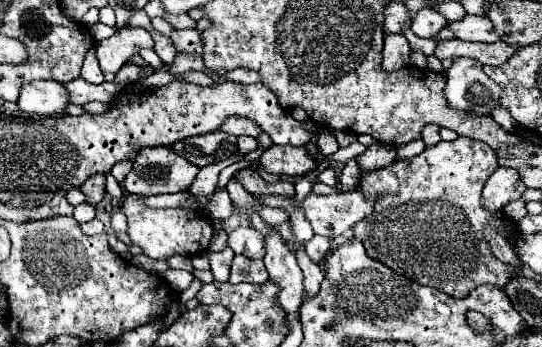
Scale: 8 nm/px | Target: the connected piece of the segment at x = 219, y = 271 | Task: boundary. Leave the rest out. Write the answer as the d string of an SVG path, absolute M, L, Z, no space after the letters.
M225 248L221 252L207 252L209 254L209 264L211 264L211 272L215 276L217 282L227 282L229 278L229 266L233 260L233 250Z

